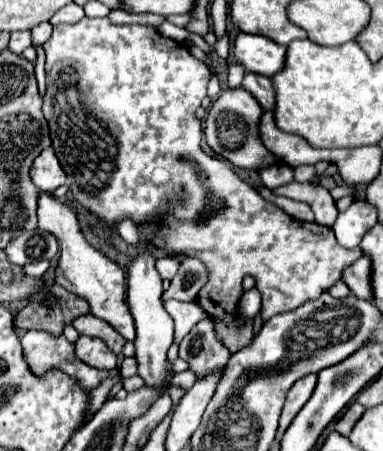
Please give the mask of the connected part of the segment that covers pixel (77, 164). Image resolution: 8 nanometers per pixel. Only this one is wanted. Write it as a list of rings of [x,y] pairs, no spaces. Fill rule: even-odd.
[[[83,17],[75,25],[55,25],[51,39],[43,47],[45,47],[45,53],[47,53],[47,61],[45,61],[47,91],[43,95],[43,115],[45,115],[47,123],[49,123],[51,147],[55,149],[55,155],[57,155],[63,171],[67,173],[69,181],[73,181],[73,183],[69,183],[73,199],[77,203],[81,203],[89,213],[93,213],[93,215],[97,215],[97,217],[105,219],[107,223],[113,223],[113,225],[129,217],[137,227],[149,227],[149,225],[153,225],[153,221],[151,221],[153,215],[159,215],[161,209],[167,211],[167,215],[157,217],[157,223],[165,225],[167,233],[165,233],[165,237],[161,237],[161,241],[157,241],[157,237],[155,237],[153,243],[155,243],[155,247],[161,247],[167,255],[179,255],[179,253],[181,255],[193,255],[193,257],[197,257],[199,261],[205,263],[209,277],[207,277],[207,283],[205,283],[203,309],[209,313],[209,317],[213,317],[217,321],[219,335],[225,341],[225,347],[231,349],[231,353],[239,351],[241,347],[249,345],[249,341],[251,341],[251,329],[253,329],[251,323],[243,323],[235,315],[237,301],[239,301],[239,297],[243,293],[241,281],[243,281],[245,275],[251,275],[255,279],[255,287],[259,289],[259,293],[263,297],[263,323],[265,323],[273,315],[297,309],[303,303],[307,303],[311,299],[317,299],[323,293],[327,293],[341,279],[345,267],[349,267],[353,261],[357,261],[357,257],[363,257],[361,247],[355,247],[355,249],[341,247],[329,227],[291,219],[283,209],[279,209],[273,203],[265,201],[251,185],[247,185],[237,173],[233,173],[233,169],[227,163],[217,161],[217,159],[213,159],[213,157],[209,157],[209,155],[205,155],[201,151],[201,147],[199,147],[199,141],[201,141],[201,121],[195,117],[195,111],[201,105],[203,97],[207,95],[207,83],[209,83],[211,71],[203,63],[199,63],[189,53],[189,49],[185,45],[163,37],[153,27],[143,27],[143,25],[111,25],[107,17],[99,17],[99,19]]]

